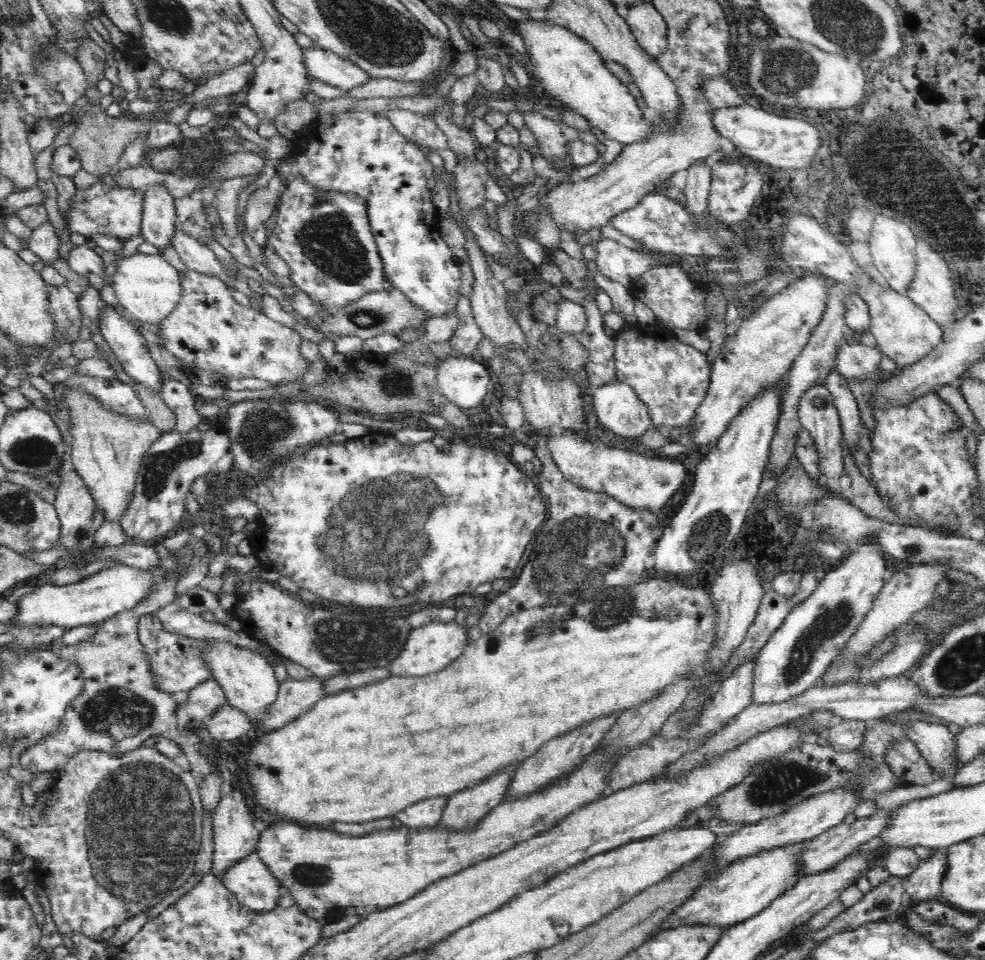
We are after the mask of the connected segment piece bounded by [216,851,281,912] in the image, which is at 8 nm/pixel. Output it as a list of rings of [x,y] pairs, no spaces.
[[[254,851],[216,873],[216,877],[243,907],[260,912],[277,906],[281,886]]]

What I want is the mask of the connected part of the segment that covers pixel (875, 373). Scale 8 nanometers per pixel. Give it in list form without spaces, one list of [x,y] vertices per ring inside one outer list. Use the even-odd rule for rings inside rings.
[[[842,342],[838,356],[836,369],[849,381],[858,385],[882,385],[900,375],[903,371],[897,367],[894,371],[886,371],[881,362],[882,352],[875,347],[862,344],[850,345]]]

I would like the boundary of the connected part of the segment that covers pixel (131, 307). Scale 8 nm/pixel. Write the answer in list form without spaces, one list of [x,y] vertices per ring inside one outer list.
[[[136,253],[124,257],[118,263],[118,270],[112,286],[119,304],[124,309],[126,308],[129,314],[140,322],[156,325],[167,319],[178,306],[180,299],[183,297],[182,283],[181,273],[161,254]]]

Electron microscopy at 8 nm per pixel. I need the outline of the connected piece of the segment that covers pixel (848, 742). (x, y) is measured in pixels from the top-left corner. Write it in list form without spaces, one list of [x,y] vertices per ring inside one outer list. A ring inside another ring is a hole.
[[[838,719],[827,730],[829,732],[828,744],[838,750],[842,750],[842,748],[845,750],[861,748],[868,727],[869,722],[864,720]]]

